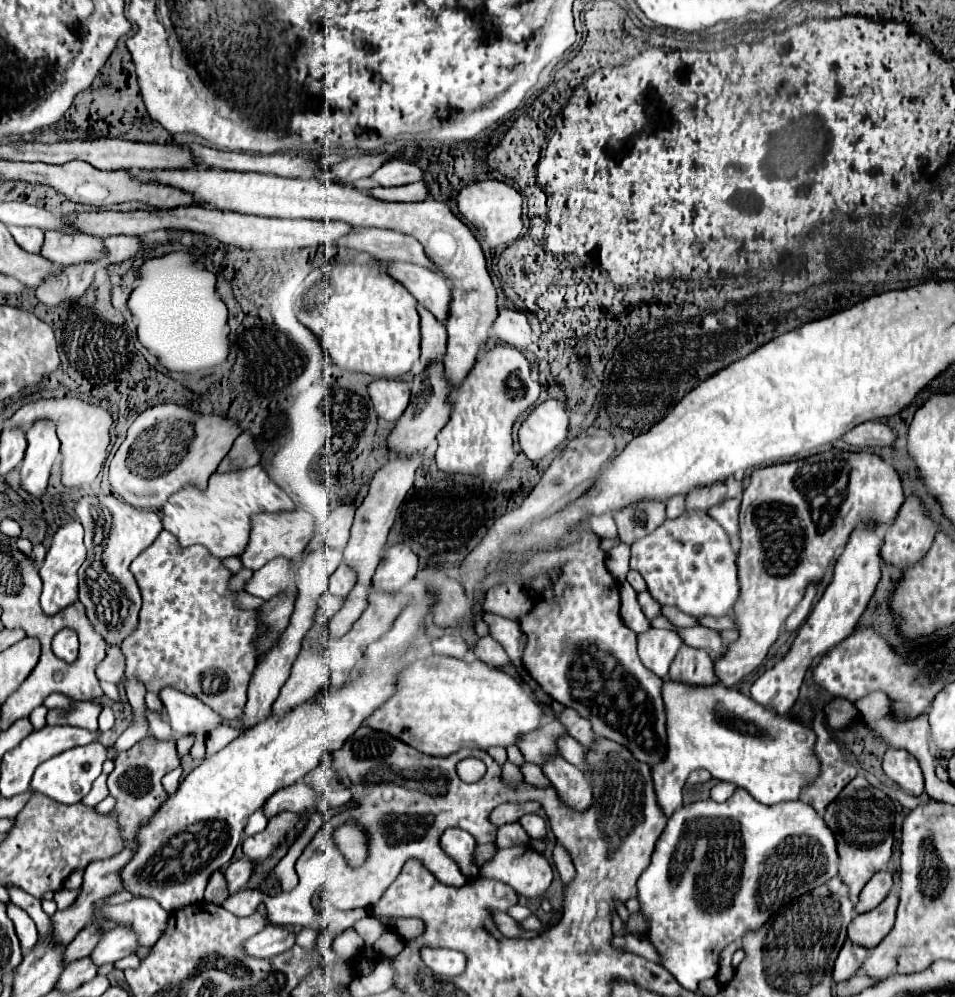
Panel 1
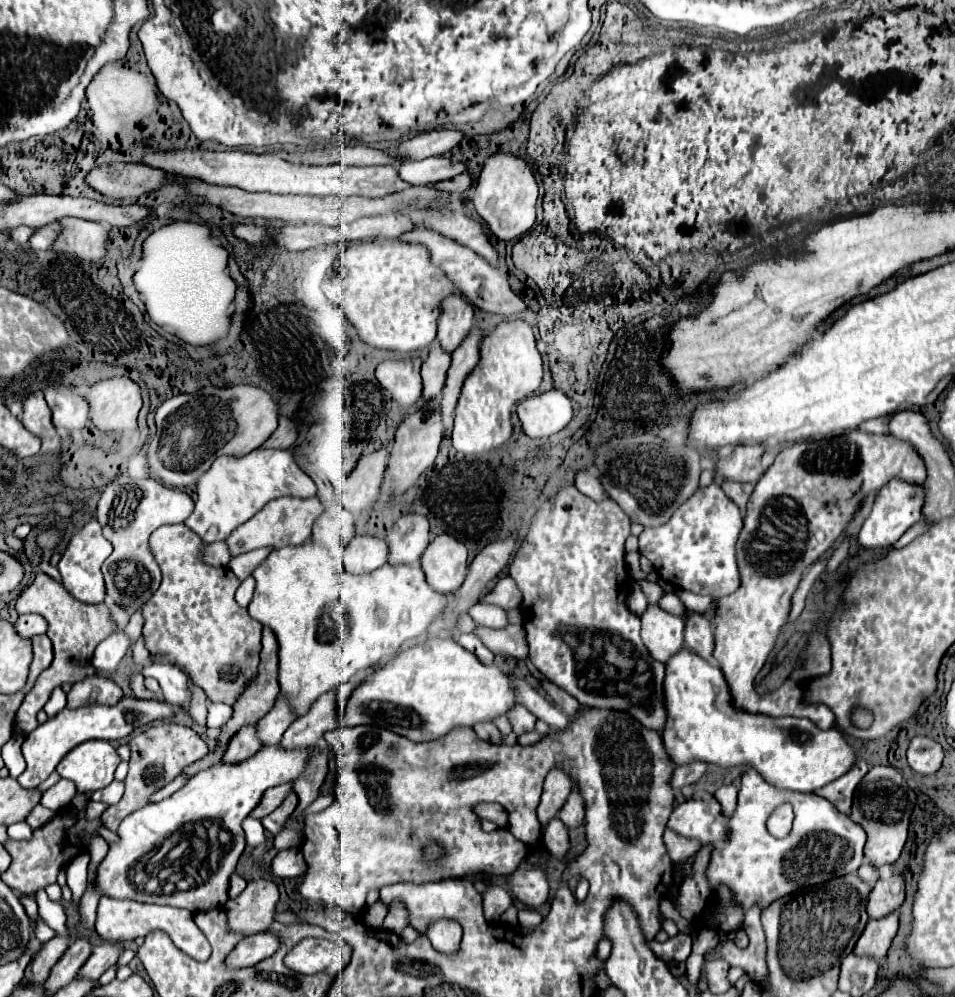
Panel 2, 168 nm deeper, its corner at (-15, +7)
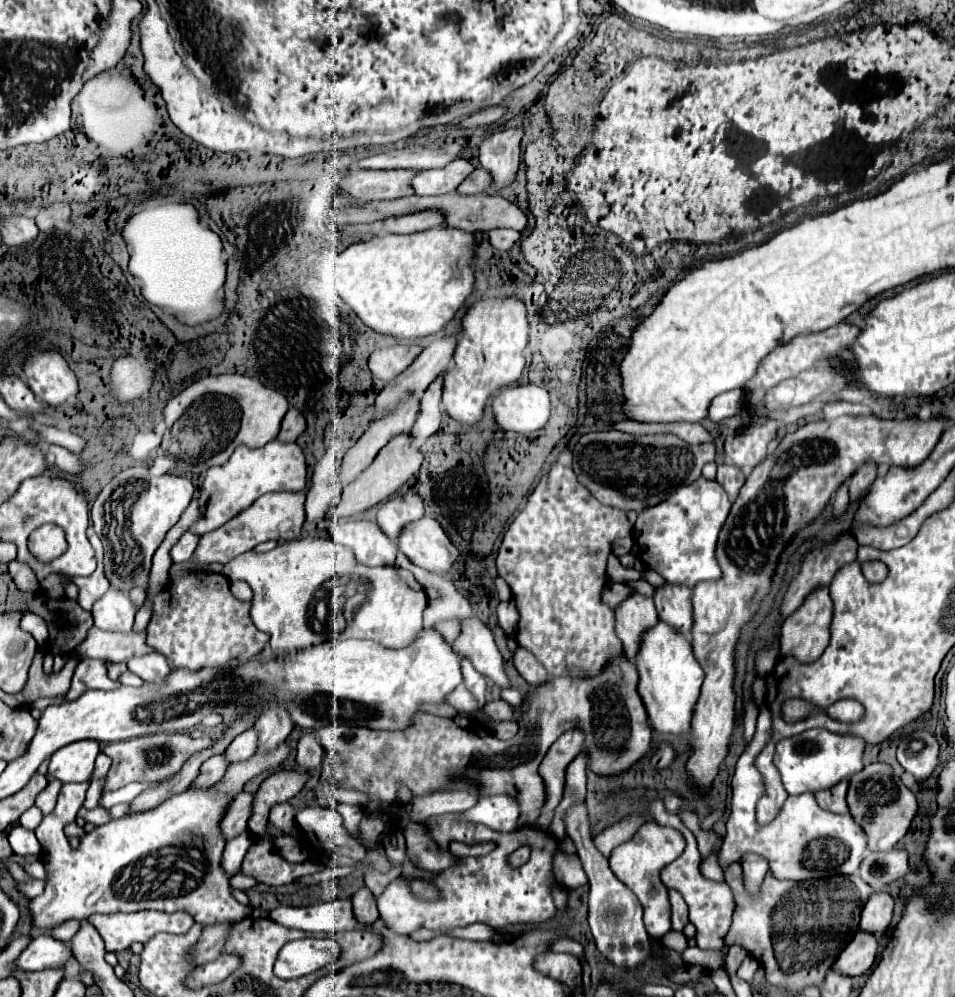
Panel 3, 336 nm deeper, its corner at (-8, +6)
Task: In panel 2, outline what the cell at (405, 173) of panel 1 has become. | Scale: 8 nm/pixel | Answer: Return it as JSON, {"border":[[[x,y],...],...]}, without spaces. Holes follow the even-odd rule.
{"border":[[[432,156],[432,158],[424,158],[416,162],[414,160],[404,162],[398,168],[398,172],[404,182],[414,184],[414,186],[426,186],[426,184],[436,184],[440,180],[448,180],[458,174],[464,174],[466,164],[454,162],[444,156]]]}

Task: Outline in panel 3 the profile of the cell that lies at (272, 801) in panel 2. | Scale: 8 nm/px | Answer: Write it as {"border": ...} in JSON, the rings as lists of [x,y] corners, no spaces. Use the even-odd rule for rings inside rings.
{"border":[[[243,791],[231,801],[231,805],[225,813],[225,819],[221,821],[225,839],[233,839],[233,837],[237,837],[237,833],[243,833],[247,829],[247,821],[253,811],[253,799],[255,799],[253,793]]]}

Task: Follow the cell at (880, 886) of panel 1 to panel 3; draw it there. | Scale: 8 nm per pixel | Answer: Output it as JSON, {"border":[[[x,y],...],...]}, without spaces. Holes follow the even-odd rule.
{"border":[[[873,893],[873,897],[867,899],[859,929],[869,933],[883,933],[893,919],[893,897],[889,893]]]}

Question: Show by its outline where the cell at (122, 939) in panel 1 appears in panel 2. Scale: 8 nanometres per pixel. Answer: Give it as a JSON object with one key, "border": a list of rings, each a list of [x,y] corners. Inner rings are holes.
{"border":[[[102,942],[100,946],[96,946],[92,950],[92,956],[80,968],[78,976],[86,978],[86,980],[98,980],[106,968],[110,968],[110,966],[116,964],[116,960],[118,960],[120,954],[122,954],[122,946],[120,944]]]}

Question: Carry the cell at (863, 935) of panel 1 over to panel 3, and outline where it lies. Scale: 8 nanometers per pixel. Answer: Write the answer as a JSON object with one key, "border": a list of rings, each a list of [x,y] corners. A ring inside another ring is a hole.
{"border":[[[857,931],[855,937],[851,939],[851,943],[837,957],[833,969],[841,971],[849,977],[863,975],[875,963],[877,949],[879,949],[879,939],[875,933]]]}

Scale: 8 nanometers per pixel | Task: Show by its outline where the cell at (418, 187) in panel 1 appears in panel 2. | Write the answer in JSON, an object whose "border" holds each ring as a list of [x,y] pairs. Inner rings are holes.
{"border":[[[460,174],[460,176],[452,178],[452,180],[444,180],[444,182],[434,184],[434,188],[444,190],[444,192],[450,192],[450,194],[454,194],[454,196],[460,196],[460,194],[466,192],[470,186],[472,186],[472,174]]]}

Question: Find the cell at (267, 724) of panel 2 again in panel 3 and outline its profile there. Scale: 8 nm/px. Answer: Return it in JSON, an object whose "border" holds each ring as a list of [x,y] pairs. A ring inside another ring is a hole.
{"border":[[[255,727],[247,729],[245,733],[241,733],[239,737],[235,737],[233,745],[225,751],[225,755],[229,757],[231,763],[237,763],[237,761],[245,761],[249,757],[255,755],[257,751],[257,741],[259,741],[259,733]]]}

